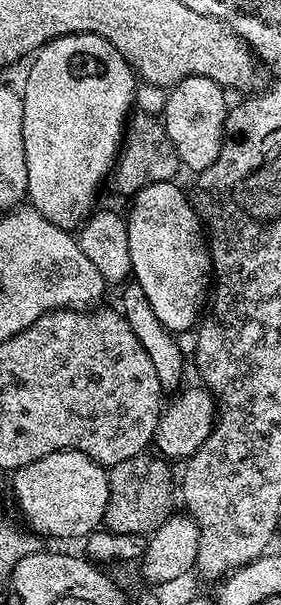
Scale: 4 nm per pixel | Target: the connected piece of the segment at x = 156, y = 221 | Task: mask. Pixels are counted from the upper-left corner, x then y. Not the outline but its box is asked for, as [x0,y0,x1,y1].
[126,182,213,317]

